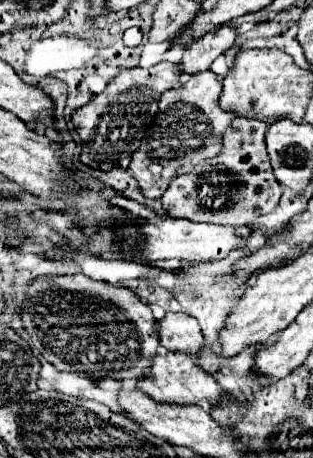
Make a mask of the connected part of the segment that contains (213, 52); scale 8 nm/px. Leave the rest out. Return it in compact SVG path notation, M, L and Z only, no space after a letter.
M220 27L216 29L214 33L206 33L204 37L196 39L190 47L186 47L184 51L184 57L182 57L182 71L186 73L200 73L200 71L206 71L210 69L212 61L226 53L236 37L240 33L236 31L236 27Z

